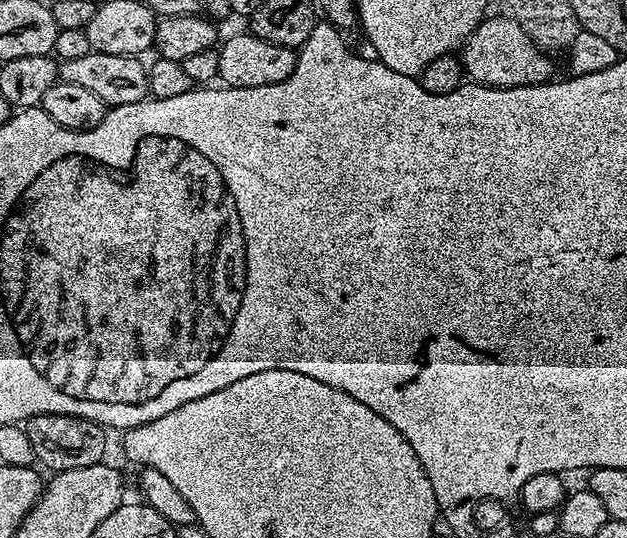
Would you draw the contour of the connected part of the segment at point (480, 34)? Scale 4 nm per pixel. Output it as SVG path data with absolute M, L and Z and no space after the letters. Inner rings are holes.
M485 17L462 48L465 76L473 83L487 87L517 87L547 83L553 78L552 63L545 52L530 47L520 31L510 23Z

